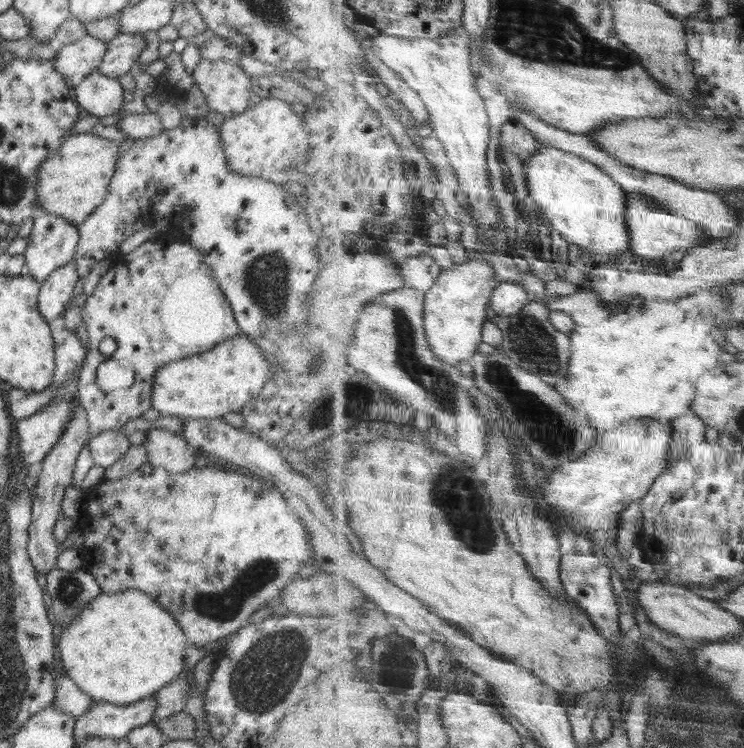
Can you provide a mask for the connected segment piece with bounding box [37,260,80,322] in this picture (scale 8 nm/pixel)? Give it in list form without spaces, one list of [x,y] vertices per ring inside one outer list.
[[[71,260],[68,264],[56,269],[41,283],[39,288],[37,307],[47,322],[58,318],[70,300],[74,300],[74,286],[80,277],[77,275],[75,264]]]

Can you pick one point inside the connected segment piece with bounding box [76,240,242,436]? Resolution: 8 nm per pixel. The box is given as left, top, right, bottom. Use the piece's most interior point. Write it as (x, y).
(160, 303)

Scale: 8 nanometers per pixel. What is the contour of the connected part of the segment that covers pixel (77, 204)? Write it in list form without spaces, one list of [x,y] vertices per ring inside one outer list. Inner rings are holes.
[[[79,133],[68,135],[55,151],[56,155],[50,154],[37,170],[37,210],[79,225],[105,199],[120,154],[119,145],[92,133]]]

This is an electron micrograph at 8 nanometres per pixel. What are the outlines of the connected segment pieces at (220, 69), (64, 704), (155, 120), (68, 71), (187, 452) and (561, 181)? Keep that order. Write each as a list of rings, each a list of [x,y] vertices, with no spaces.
[[[201,58],[199,65],[191,75],[198,88],[202,91],[209,110],[220,112],[224,117],[232,117],[242,114],[250,107],[250,95],[252,94],[251,77],[244,72],[239,62],[224,60],[212,62]]]
[[[56,671],[55,697],[53,702],[64,714],[78,719],[91,710],[93,700],[67,675]]]
[[[122,108],[118,113],[121,117],[116,122],[116,126],[133,139],[147,139],[164,131],[157,113],[136,114],[126,112]]]
[[[85,34],[78,42],[57,45],[53,67],[64,77],[88,76],[97,72],[107,48],[107,42]]]
[[[162,428],[148,431],[143,445],[146,447],[149,463],[156,468],[164,468],[172,473],[183,473],[195,467],[197,451],[176,432]]]
[[[542,143],[532,158],[524,165],[531,201],[539,207],[541,217],[547,218],[552,230],[561,232],[565,239],[591,251],[597,262],[615,263],[624,253],[631,250],[631,238],[626,220],[629,205],[628,190],[610,176],[600,165],[593,164],[576,153]]]

